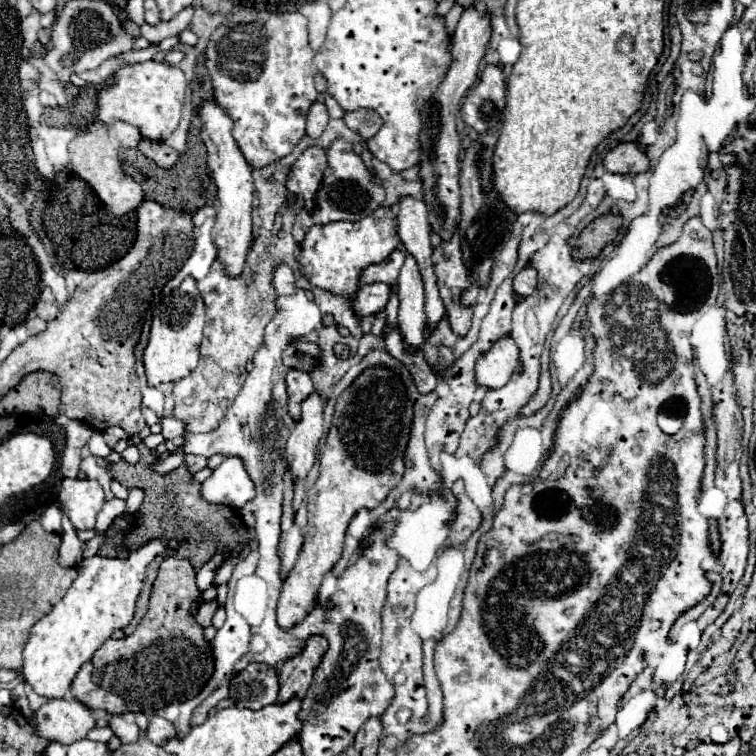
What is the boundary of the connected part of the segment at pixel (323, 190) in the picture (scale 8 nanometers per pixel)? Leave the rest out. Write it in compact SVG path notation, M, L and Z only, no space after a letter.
M336 139L328 147L326 155L328 155L328 169L324 173L324 181L322 181L322 187L318 191L318 207L312 213L306 213L302 209L296 215L292 235L294 235L298 245L302 245L304 235L308 233L310 227L324 225L324 223L330 223L330 221L340 221L340 219L344 219L344 221L360 221L360 219L368 217L370 213L374 213L382 205L382 201L386 197L386 189L384 189L382 181L376 177L374 171L370 171L364 165L360 155L354 153L352 143L348 143L346 139Z

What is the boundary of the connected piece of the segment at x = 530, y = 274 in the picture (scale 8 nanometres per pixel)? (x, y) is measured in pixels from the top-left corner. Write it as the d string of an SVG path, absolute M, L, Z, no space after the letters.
M530 265L530 267L522 269L522 271L516 275L516 279L514 279L514 291L516 291L518 295L522 295L522 297L528 297L528 295L532 295L532 293L536 291L536 283L538 283L538 273L536 273L536 269Z

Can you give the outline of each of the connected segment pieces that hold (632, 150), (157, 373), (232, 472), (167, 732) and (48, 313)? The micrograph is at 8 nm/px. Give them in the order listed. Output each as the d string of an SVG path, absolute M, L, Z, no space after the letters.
M620 143L604 157L604 167L610 173L644 173L650 167L650 161L636 143Z
M186 277L178 289L160 301L154 309L152 329L148 335L148 345L144 349L144 369L146 379L154 387L158 383L178 381L188 377L198 365L198 345L202 341L204 329L204 301L196 289L196 281Z
M226 457L202 483L202 495L212 503L240 509L256 497L256 485L252 483L242 459Z
M156 715L156 717L150 719L146 737L148 737L152 743L156 743L156 745L164 745L164 743L168 743L170 739L176 737L176 731L174 731L174 725L172 725L170 721L166 721L164 717Z
M48 287L42 289L40 293L40 299L36 301L36 307L34 307L36 315L42 317L44 321L52 321L56 315L58 315L58 305L56 305L56 299L52 295L52 291Z

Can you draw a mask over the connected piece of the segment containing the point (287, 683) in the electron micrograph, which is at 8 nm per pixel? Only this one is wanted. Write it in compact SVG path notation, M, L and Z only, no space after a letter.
M310 635L306 639L304 649L300 655L288 659L280 669L280 695L278 701L288 701L290 697L304 697L312 679L314 671L320 665L320 659L328 651L328 639L322 635Z

